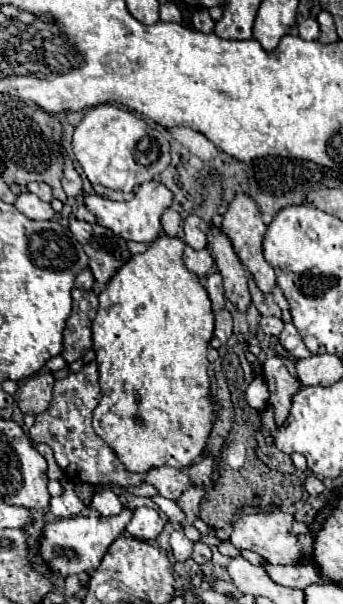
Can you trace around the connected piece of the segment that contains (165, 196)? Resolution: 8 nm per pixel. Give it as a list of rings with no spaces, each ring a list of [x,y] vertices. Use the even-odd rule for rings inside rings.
[[[146,181],[146,183],[140,185],[140,189],[134,193],[134,197],[130,201],[110,201],[110,199],[104,199],[96,193],[94,195],[84,193],[84,205],[92,215],[96,215],[98,225],[102,225],[106,229],[112,229],[122,239],[150,243],[162,231],[160,215],[162,215],[164,209],[168,209],[172,205],[172,193],[158,181]]]

